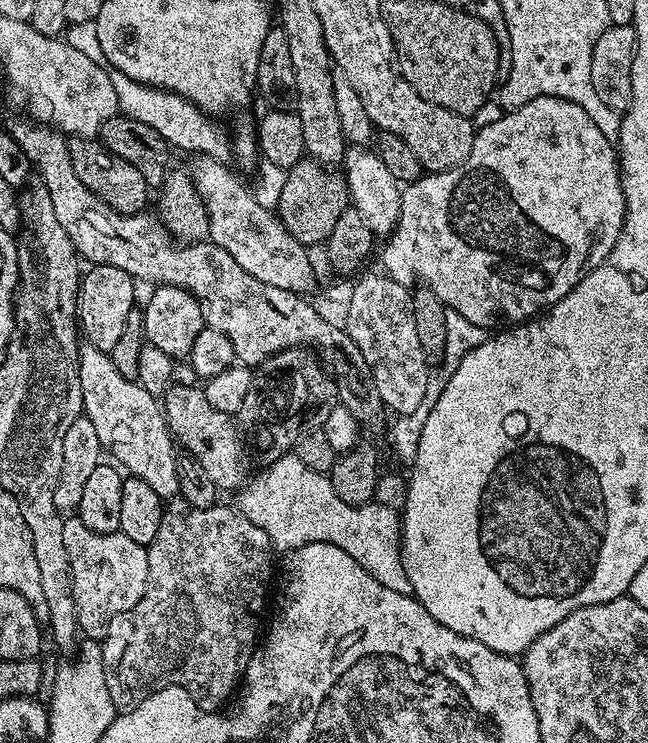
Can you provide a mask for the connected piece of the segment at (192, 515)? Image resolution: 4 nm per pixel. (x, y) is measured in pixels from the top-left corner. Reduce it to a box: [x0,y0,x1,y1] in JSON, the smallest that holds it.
[100,507,274,713]

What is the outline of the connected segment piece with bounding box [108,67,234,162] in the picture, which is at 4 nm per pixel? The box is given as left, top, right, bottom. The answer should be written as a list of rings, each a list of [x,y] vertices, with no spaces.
[[[109,67],[110,82],[114,82],[114,90],[118,94],[120,112],[125,116],[134,118],[138,122],[146,122],[150,130],[158,130],[158,134],[173,149],[181,148],[184,152],[209,156],[215,160],[225,162],[233,159],[232,142],[229,133],[224,133],[215,124],[213,117],[203,112],[198,106],[194,106],[186,98],[182,98],[173,92],[167,92],[164,88],[152,88],[148,84],[139,84],[122,70]]]

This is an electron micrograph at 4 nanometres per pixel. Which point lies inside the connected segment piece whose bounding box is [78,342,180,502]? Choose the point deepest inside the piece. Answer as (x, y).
(130, 423)

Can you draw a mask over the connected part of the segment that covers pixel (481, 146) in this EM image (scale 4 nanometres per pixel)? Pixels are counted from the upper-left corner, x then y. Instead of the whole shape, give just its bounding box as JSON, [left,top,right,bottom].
[383,96,624,330]

